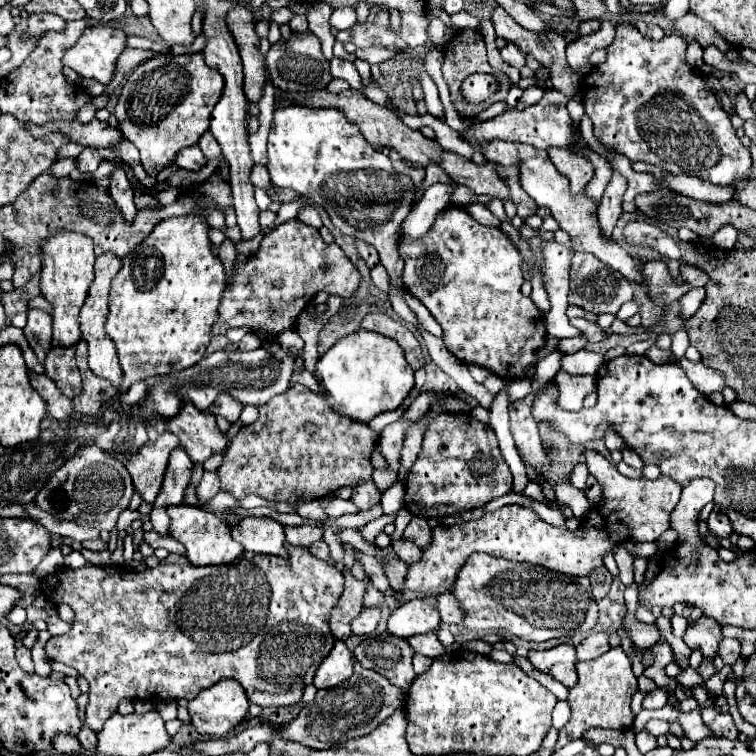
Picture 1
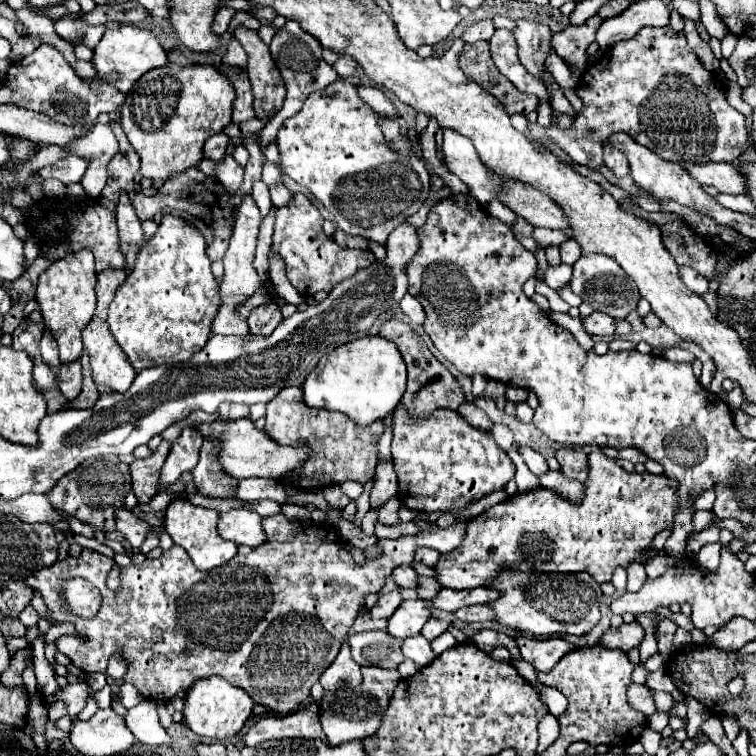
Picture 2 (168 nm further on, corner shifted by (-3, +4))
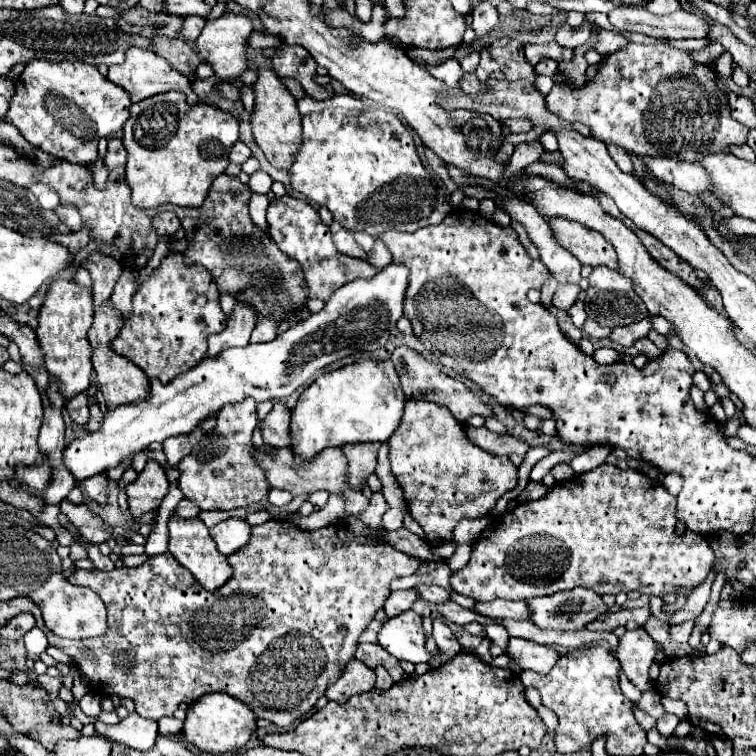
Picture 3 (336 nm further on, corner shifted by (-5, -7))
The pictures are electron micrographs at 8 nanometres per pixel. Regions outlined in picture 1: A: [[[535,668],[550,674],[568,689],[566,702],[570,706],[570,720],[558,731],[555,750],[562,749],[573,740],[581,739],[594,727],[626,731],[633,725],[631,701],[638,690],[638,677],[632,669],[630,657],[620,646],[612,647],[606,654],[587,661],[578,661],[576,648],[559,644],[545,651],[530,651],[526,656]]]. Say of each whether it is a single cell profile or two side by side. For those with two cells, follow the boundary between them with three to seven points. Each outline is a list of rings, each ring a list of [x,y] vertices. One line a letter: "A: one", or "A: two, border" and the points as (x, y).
A: two, border (578, 661), (575, 664), (577, 679), (575, 684), (568, 689)

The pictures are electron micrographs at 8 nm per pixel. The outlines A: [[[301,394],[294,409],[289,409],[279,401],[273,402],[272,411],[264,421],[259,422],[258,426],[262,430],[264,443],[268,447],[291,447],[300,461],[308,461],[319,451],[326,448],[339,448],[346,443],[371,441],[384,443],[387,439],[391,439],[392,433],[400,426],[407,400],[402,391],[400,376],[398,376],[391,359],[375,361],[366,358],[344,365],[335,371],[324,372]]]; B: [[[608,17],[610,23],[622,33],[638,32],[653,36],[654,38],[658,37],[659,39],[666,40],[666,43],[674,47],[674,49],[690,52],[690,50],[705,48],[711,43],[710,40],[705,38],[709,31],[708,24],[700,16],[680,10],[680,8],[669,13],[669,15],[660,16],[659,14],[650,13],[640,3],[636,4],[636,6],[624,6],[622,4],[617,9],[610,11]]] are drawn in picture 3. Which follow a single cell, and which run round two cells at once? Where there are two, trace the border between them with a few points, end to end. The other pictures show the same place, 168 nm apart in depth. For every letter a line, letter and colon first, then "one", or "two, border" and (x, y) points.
A: two, border (291, 409), (289, 426), (291, 446)
B: two, border (704, 38), (692, 37), (667, 42)

